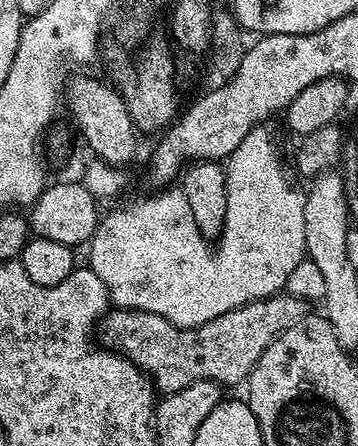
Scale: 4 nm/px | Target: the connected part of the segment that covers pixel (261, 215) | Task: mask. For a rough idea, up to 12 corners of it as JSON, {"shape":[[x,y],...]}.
{"shape":[[267,126],[226,160],[213,249],[183,190],[103,216],[117,308],[197,327],[283,292],[304,195]]}

